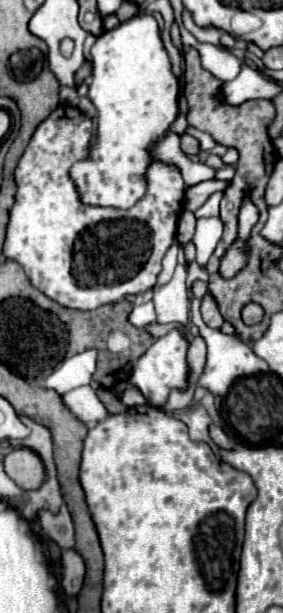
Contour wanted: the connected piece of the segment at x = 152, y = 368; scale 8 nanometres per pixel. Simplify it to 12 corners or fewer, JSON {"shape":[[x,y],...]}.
{"shape":[[178,330],[158,338],[130,374],[152,406],[186,388],[188,342]]}

